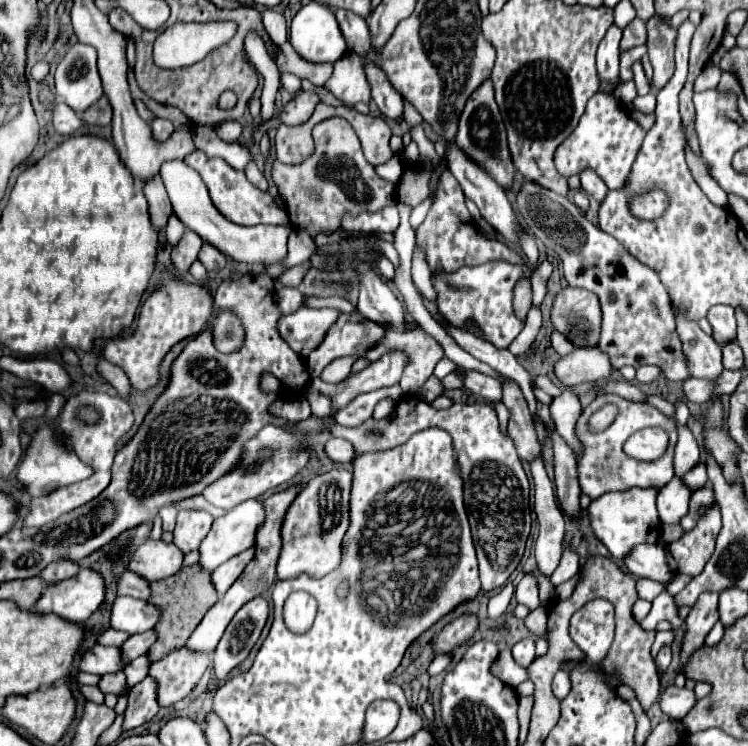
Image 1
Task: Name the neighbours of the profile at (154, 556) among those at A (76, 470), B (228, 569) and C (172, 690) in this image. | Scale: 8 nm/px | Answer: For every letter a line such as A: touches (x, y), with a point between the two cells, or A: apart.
A: apart
B: apart
C: apart

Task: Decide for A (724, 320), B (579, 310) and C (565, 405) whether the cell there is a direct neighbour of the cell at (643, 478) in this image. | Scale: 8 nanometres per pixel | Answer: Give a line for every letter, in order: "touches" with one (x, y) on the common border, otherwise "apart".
A: apart
B: apart
C: touches (575, 425)

